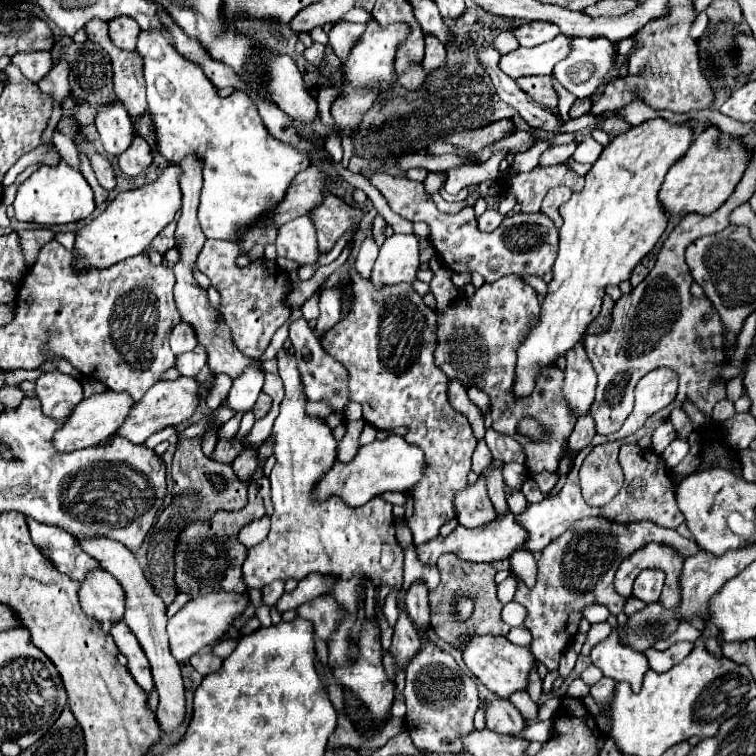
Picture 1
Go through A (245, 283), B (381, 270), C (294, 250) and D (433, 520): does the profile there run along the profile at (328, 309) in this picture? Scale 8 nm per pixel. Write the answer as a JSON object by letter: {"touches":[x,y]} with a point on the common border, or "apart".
{"A":"apart","B":"apart","C":"apart","D":{"touches":[330,327]}}

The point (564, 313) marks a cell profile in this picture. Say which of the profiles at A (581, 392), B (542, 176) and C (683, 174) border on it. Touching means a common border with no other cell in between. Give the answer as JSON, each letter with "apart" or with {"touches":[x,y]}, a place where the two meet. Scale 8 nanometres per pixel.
{"A":{"touches":[573,349]},"B":{"touches":[583,186]},"C":{"touches":[666,175]}}

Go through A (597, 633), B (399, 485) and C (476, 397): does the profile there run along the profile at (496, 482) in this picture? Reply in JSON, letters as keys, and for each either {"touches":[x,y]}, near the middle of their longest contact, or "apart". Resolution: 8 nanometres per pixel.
{"A":"apart","B":"apart","C":"apart"}

